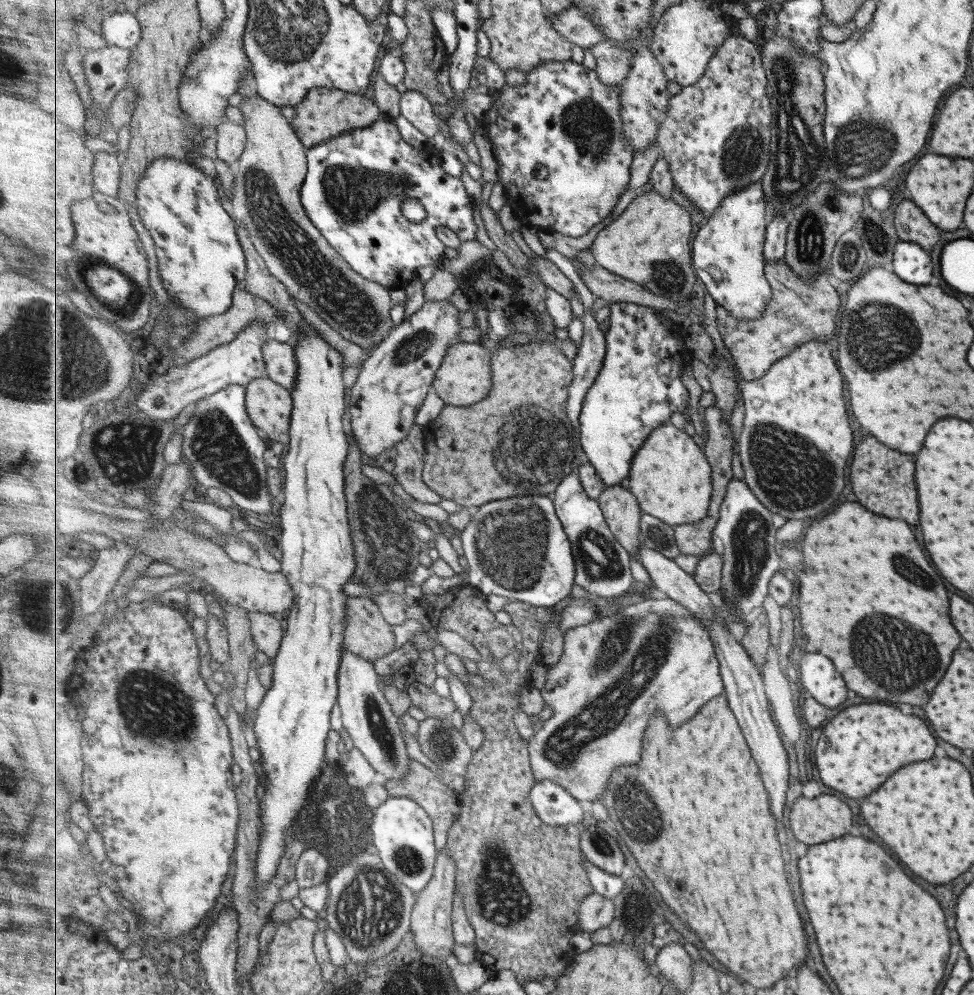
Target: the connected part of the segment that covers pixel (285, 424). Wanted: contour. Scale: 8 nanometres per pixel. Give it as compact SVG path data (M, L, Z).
M267 376L252 380L246 394L248 413L262 434L272 441L290 444L292 392Z

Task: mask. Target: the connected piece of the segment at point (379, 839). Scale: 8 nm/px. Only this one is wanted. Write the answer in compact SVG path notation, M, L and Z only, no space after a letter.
M391 797L374 810L372 824L368 827L372 833L374 850L382 858L384 867L394 874L403 884L412 888L417 894L432 880L436 868L438 848L436 847L436 829L434 820L429 816L427 808L417 803L415 799L406 797Z

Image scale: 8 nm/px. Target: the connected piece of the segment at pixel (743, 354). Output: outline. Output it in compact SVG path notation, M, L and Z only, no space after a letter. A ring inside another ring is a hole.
M786 259L766 261L767 277L772 283L772 302L759 320L737 320L723 306L716 308L716 320L724 346L729 350L739 375L749 382L763 378L772 366L789 356L798 346L816 340L825 342L835 336L835 318L839 308L837 292L831 285L813 290L789 265Z

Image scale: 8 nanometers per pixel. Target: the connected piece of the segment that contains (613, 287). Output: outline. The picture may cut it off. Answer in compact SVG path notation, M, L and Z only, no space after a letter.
M576 259L571 261L590 292L608 304L629 302L657 310L669 309L677 312L675 300L655 294L645 286L615 274L599 264L595 268L586 268L582 262L578 262Z

